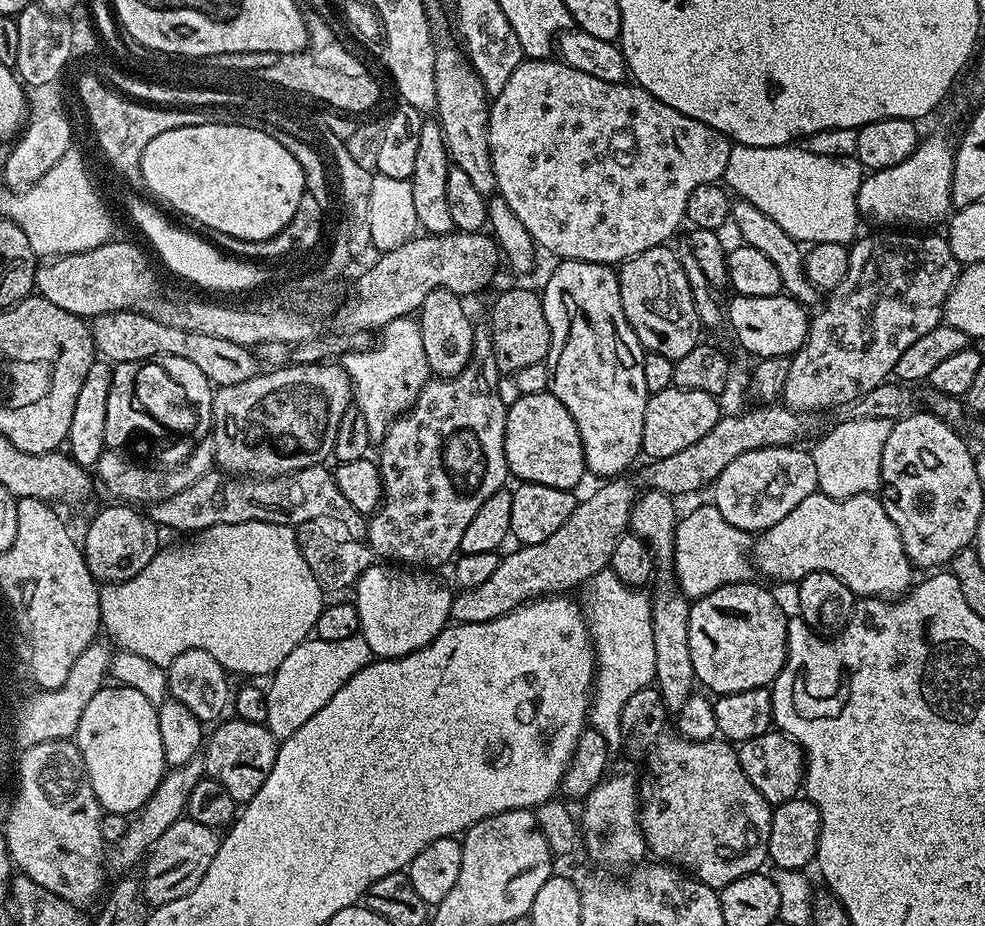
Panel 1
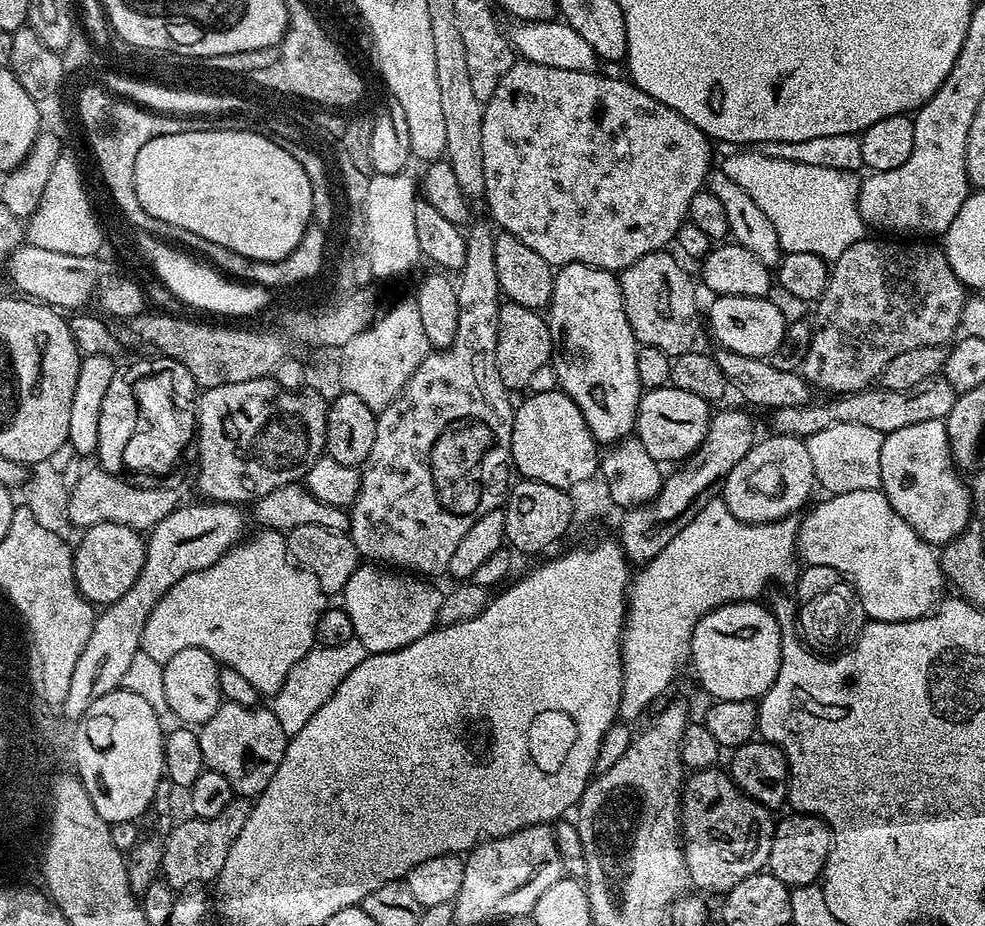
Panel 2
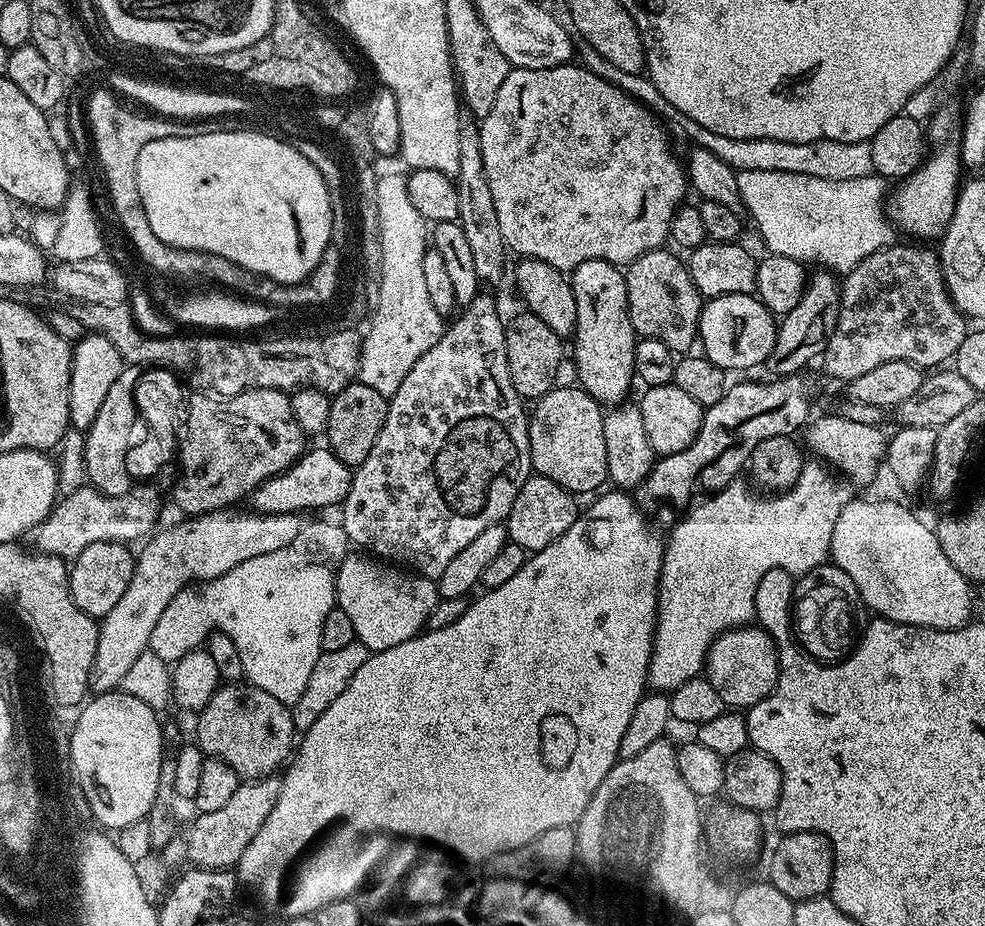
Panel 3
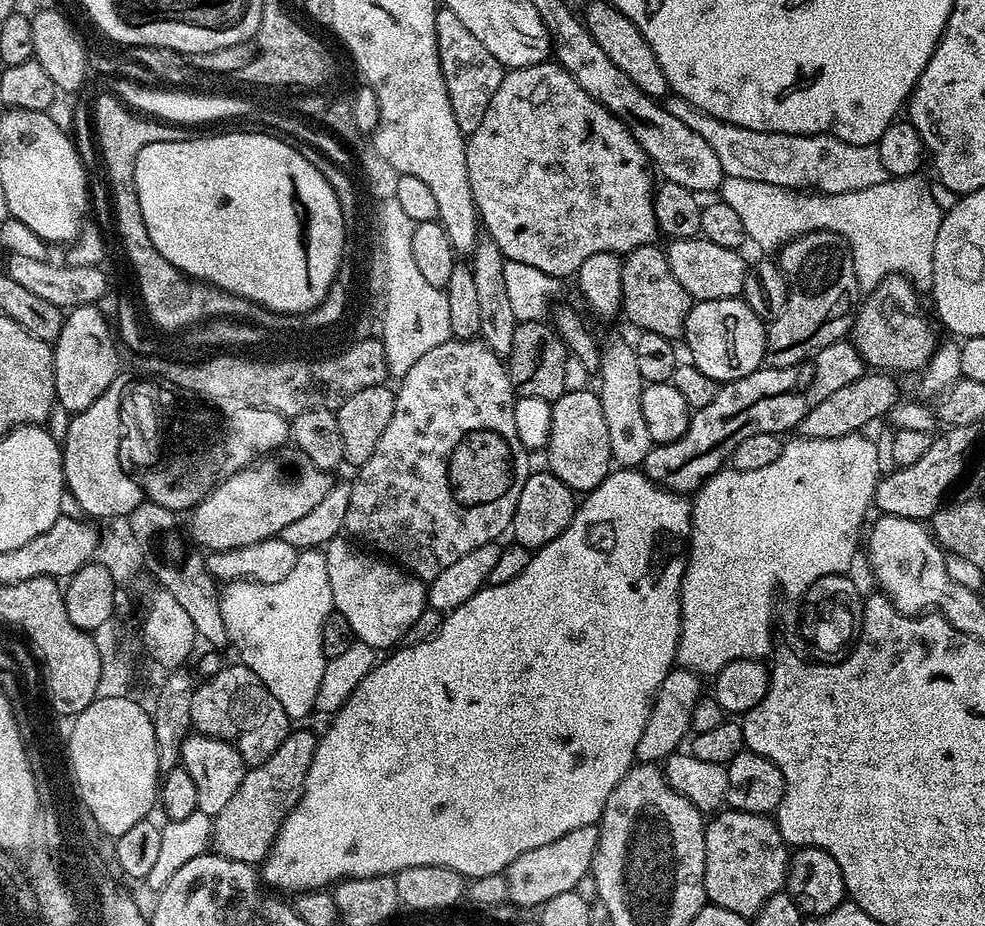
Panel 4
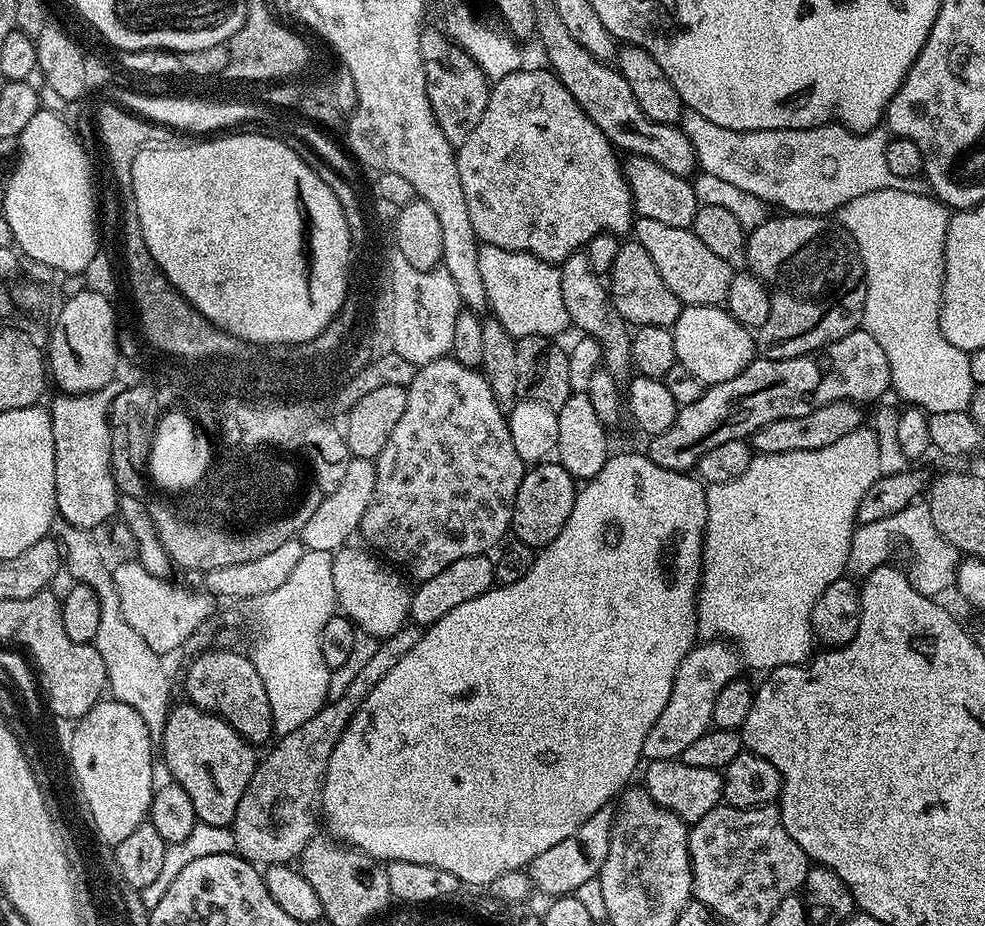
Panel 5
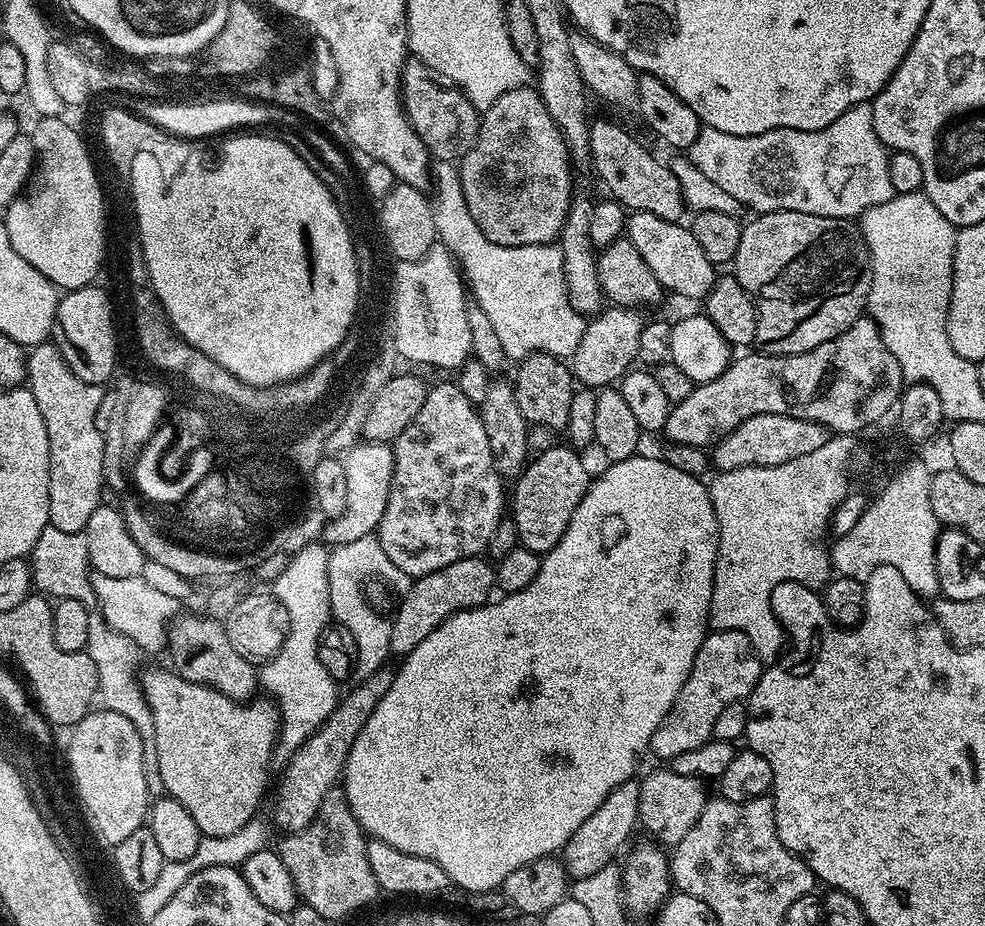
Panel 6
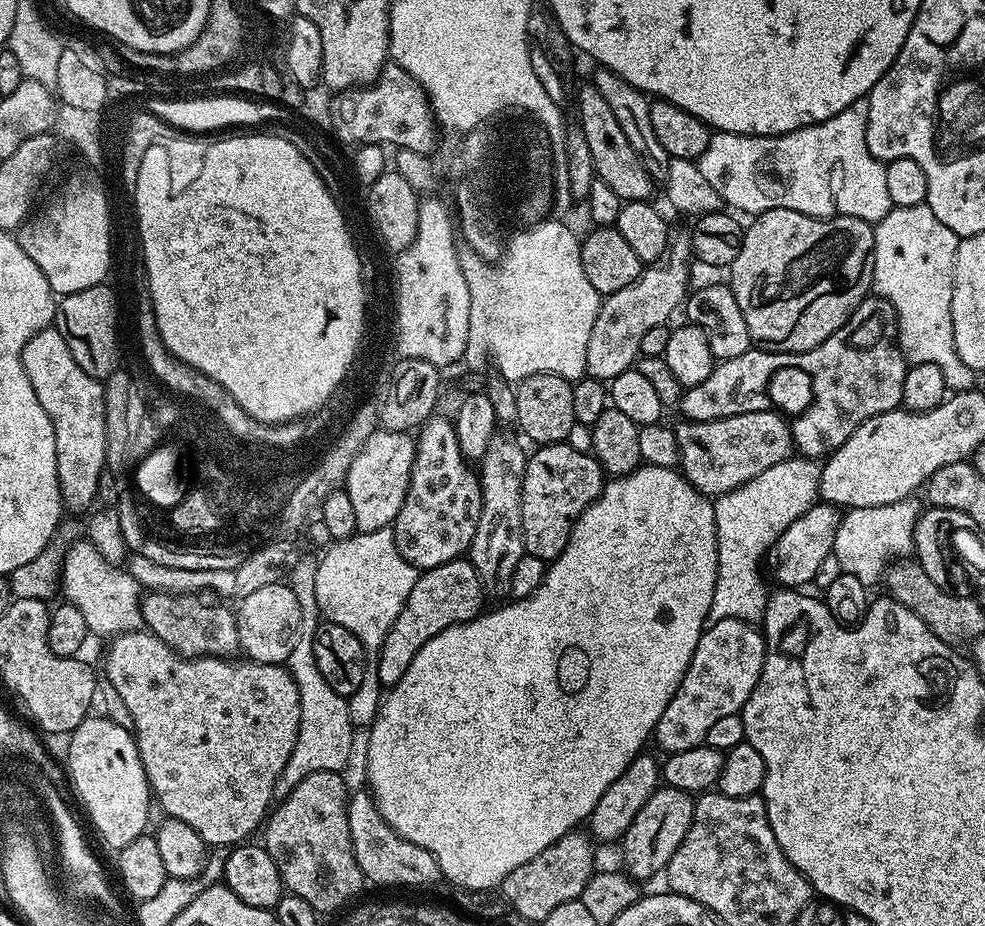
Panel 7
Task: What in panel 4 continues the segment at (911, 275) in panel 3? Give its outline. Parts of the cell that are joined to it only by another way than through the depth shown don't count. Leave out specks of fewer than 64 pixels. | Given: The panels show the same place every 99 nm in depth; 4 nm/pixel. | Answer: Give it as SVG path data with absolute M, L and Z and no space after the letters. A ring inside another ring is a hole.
M888 276L877 288L871 289L868 296L859 301L854 312L850 342L858 350L858 354L863 358L865 365L872 370L893 370L897 368L902 372L916 372L928 367L928 361L938 347L938 339L932 333L932 328L928 325L928 320L924 317L924 312L920 309L920 300L917 289L907 276Z

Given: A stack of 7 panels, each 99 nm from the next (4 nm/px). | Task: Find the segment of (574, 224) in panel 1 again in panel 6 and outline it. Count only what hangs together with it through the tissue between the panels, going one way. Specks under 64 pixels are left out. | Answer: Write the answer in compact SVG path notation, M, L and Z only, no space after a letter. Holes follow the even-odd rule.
M535 87L515 88L483 109L480 133L474 146L459 161L460 185L470 218L478 222L478 230L498 246L534 246L550 244L559 237L568 217L574 185L574 165L569 159L564 135L550 116L539 91Z

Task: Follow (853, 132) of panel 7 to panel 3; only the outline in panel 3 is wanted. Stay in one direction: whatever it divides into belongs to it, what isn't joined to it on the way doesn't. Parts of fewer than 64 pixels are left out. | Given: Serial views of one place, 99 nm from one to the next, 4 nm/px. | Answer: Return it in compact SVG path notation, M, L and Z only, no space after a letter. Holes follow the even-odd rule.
M581 43L578 48L578 60L583 67L589 68L598 78L610 82L614 87L621 88L625 94L634 97L639 104L643 104L653 116L661 121L669 120L677 124L690 139L699 147L710 150L722 162L729 164L737 170L782 170L790 174L810 174L814 178L830 178L831 180L849 180L873 175L872 159L870 158L870 143L859 140L858 142L838 142L837 140L815 140L814 142L782 142L781 140L767 140L766 138L726 138L722 134L714 134L714 130L700 128L694 118L686 118L682 110L674 110L662 94L649 80L647 75L637 74L630 70L622 70L606 62L594 46Z

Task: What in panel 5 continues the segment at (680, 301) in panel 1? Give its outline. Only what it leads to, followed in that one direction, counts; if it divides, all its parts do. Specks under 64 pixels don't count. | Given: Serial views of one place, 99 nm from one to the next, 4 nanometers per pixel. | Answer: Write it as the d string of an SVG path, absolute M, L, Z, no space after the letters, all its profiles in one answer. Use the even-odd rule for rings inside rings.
M635 242L621 243L618 258L614 258L614 266L606 273L608 292L612 296L614 306L618 306L618 314L627 320L629 325L641 328L642 326L662 326L671 328L676 323L681 310L681 302L662 282L662 274L658 274L658 266L646 254L642 245Z

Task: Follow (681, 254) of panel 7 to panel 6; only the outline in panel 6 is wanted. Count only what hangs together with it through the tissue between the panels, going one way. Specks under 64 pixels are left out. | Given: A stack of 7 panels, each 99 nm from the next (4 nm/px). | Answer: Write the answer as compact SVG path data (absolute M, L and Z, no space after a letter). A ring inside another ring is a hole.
M608 306L585 323L582 342L570 357L570 367L577 385L599 390L619 381L633 367L638 350L638 334L642 334L646 320L634 308Z

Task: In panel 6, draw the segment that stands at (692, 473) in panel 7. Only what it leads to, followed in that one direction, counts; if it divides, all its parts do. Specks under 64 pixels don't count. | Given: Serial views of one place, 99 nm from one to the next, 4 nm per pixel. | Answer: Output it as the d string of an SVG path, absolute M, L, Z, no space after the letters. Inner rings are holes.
M758 414L746 418L746 422L716 441L710 452L710 460L715 467L717 464L720 472L746 466L782 466L782 462L802 458L802 454L811 454L821 446L826 446L829 435L830 430L825 424L813 420L803 420L786 414Z

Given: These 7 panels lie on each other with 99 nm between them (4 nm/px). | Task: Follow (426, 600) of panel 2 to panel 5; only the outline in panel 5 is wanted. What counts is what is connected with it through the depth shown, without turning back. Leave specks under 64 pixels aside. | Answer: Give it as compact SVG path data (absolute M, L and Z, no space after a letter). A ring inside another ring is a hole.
M352 547L341 548L332 557L334 590L339 611L359 631L368 632L371 636L383 638L398 634L398 630L402 630L409 623L408 611L412 605L412 592L404 585L405 577L395 567L385 563L379 555L363 547Z

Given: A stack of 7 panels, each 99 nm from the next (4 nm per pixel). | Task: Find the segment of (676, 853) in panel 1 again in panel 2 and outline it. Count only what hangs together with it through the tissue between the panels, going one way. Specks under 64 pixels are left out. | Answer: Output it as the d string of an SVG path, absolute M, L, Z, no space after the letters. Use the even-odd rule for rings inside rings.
M716 766L702 768L687 777L682 789L682 843L691 887L701 888L696 889L701 893L727 894L734 886L738 886L738 882L742 882L742 878L750 878L750 874L765 871L776 826L769 809L741 794L733 784L731 775L727 771L719 772L718 769Z

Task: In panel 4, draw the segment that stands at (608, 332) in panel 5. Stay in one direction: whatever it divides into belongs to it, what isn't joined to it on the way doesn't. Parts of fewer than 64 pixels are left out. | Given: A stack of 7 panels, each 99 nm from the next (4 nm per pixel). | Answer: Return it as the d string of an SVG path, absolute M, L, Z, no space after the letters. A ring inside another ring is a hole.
M612 336L608 341L603 341L598 379L602 418L606 418L606 431L610 433L613 461L622 468L643 465L646 454L650 454L653 446L650 429L646 427L646 418L642 418L642 394L646 385L638 371L634 350L627 339L624 341L620 336Z

